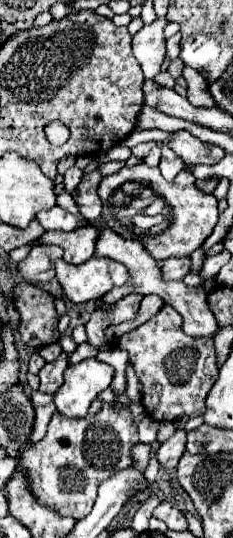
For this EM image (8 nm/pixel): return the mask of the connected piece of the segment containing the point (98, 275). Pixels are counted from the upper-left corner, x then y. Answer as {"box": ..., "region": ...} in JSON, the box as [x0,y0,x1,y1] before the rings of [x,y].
{"box":[56,256,130,304],"region":[[[94,256],[80,266],[58,260],[56,278],[62,284],[64,296],[70,302],[80,304],[80,302],[98,300],[108,290],[126,284],[126,280],[130,278],[130,272],[120,262]]]}

